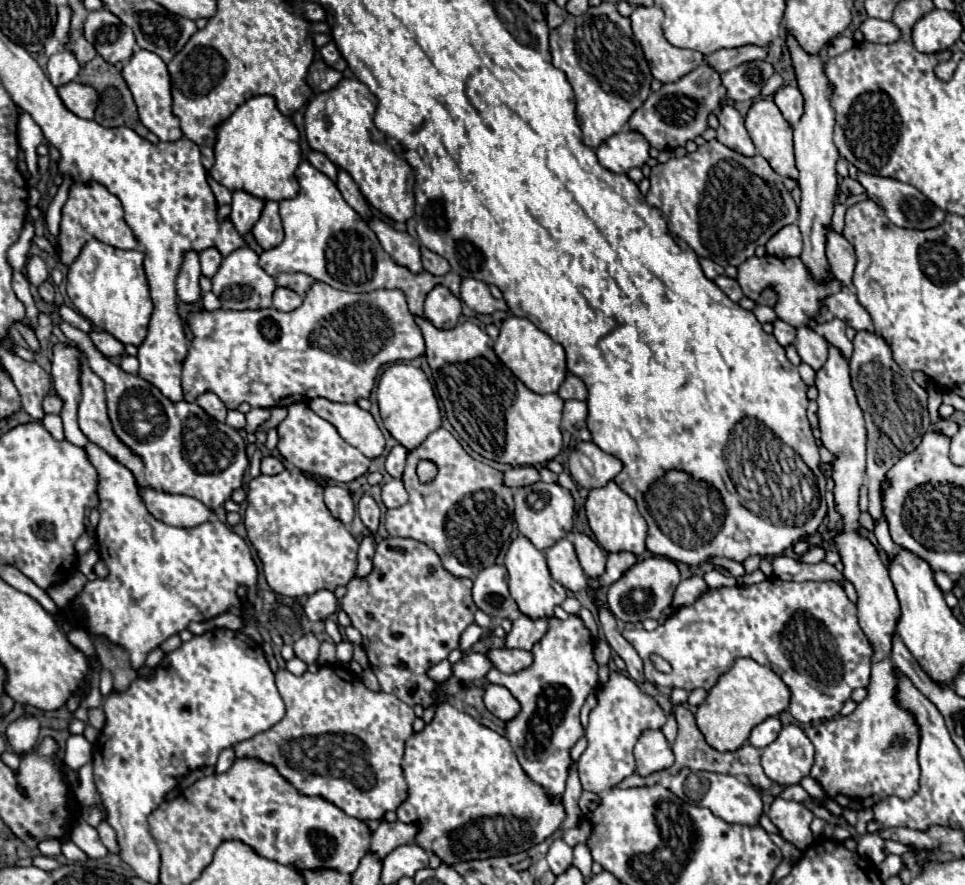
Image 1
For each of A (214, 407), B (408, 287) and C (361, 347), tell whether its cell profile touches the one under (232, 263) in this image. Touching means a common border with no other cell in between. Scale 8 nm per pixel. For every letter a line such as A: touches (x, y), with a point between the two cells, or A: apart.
A: apart
B: touches (262, 267)
C: touches (245, 309)

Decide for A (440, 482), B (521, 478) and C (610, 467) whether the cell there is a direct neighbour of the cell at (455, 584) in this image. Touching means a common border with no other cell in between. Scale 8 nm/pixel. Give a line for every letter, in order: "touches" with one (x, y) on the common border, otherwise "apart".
A: touches (436, 554)
B: apart
C: apart

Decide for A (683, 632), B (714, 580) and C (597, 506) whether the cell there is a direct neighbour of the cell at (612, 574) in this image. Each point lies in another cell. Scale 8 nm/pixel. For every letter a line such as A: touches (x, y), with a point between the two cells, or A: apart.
A: apart
B: apart
C: touches (624, 551)

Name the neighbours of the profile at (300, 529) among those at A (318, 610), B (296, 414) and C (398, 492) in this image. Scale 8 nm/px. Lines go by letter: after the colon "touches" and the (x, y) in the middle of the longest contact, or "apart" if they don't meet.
A: touches (319, 590)
B: touches (298, 468)
C: apart

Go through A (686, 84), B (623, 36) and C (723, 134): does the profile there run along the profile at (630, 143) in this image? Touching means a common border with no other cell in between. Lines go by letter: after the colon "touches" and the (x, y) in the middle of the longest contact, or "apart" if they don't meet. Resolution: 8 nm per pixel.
A: touches (641, 133)
B: touches (610, 136)
C: apart

